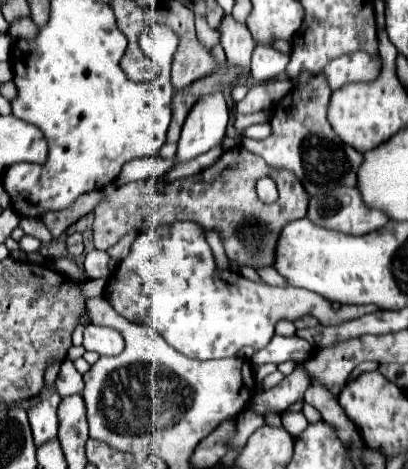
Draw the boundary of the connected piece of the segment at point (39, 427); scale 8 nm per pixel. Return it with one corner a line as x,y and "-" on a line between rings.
48,387
42,393
42,401
28,411
28,417
32,417
30,425
36,447
42,447
50,439
58,437
58,405
60,405
58,393
54,393
54,389

